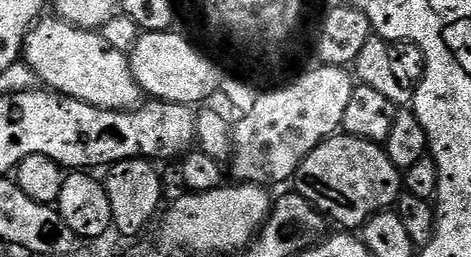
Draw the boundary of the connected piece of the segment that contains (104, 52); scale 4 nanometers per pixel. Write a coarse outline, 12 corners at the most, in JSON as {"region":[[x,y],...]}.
{"region":[[41,19],[22,60],[61,96],[135,109],[129,57],[99,31]]}

